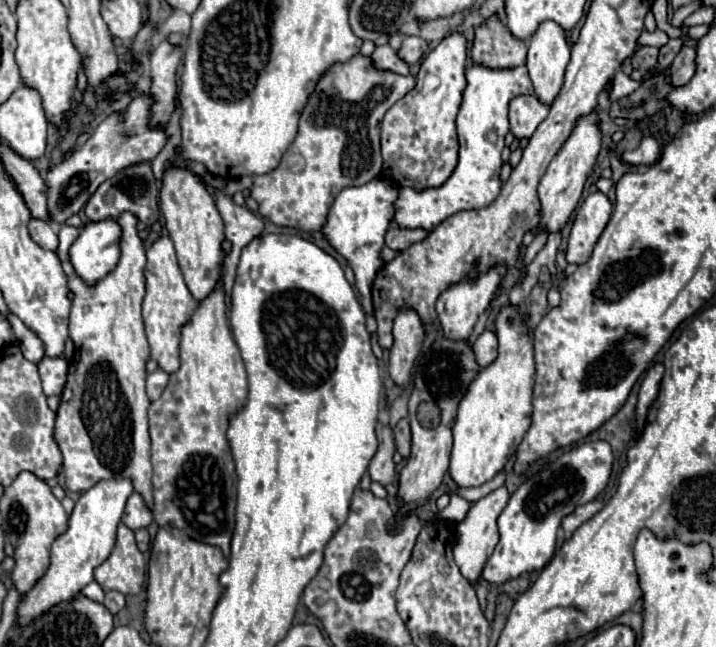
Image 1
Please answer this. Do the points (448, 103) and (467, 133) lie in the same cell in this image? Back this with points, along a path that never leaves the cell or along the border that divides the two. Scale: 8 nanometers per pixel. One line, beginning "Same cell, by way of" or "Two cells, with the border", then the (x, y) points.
Two cells, with the border (454, 171), (458, 164), (459, 155), (456, 119), (460, 110), (462, 93), (464, 92), (465, 84), (467, 84), (465, 78), (467, 69)

